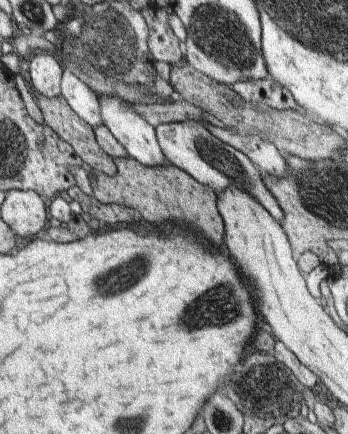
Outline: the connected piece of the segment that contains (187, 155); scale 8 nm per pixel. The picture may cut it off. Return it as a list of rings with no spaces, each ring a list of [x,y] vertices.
[[[186,118],[184,121],[169,122],[155,128],[161,151],[171,164],[186,171],[199,183],[209,185],[217,194],[221,193],[223,189],[227,189],[232,182],[245,187],[250,194],[262,192],[262,195],[265,196],[264,208],[275,220],[281,222],[284,217],[281,207],[264,185],[259,169],[245,153],[241,153],[239,149],[235,149],[228,143],[223,143],[218,137],[207,131],[204,125],[194,119]]]

